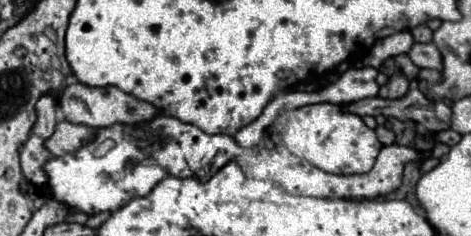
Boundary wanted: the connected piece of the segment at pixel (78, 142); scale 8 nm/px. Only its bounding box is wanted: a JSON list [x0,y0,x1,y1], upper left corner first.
[43,121,95,155]

